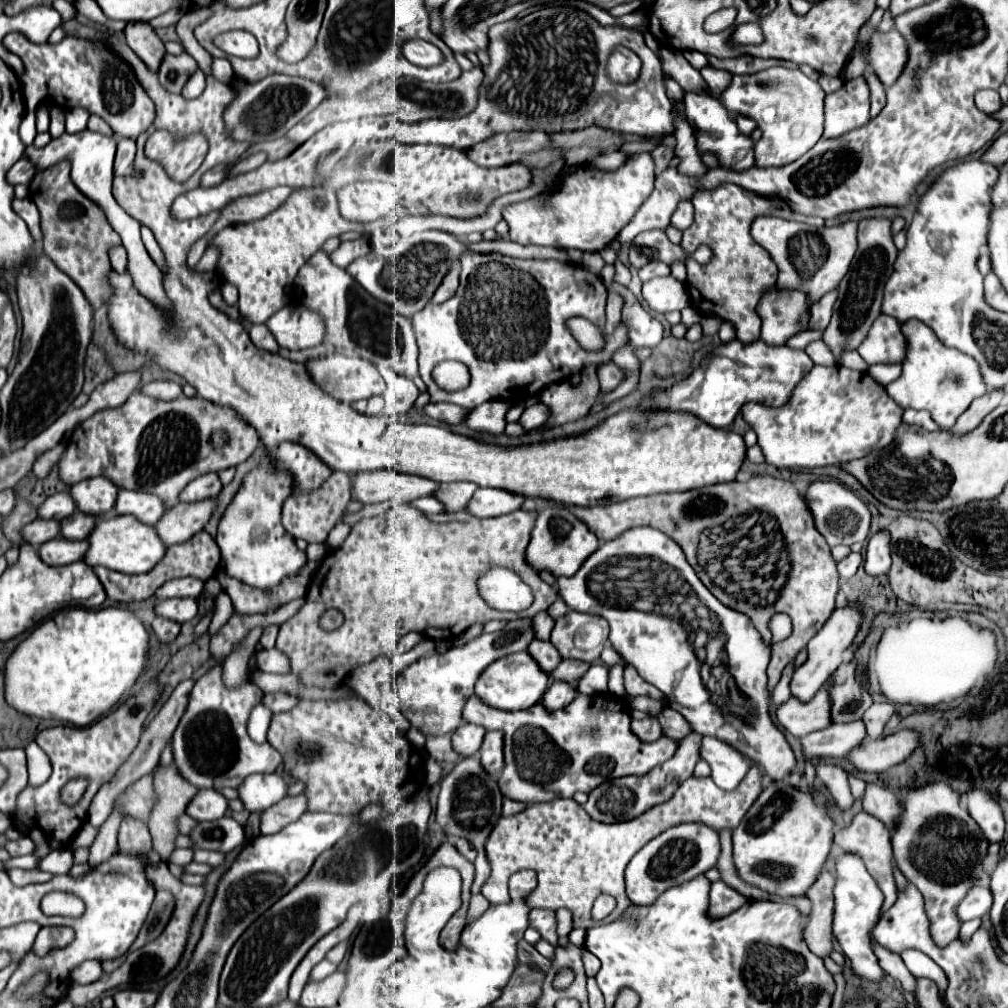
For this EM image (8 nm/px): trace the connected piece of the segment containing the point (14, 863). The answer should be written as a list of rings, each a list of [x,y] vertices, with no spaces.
[[[25,855],[25,857],[11,857],[9,861],[5,861],[5,869],[35,869],[39,861],[35,861],[33,855]]]

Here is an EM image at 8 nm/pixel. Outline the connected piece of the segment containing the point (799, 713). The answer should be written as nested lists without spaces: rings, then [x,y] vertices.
[[[829,677],[819,693],[809,701],[803,703],[797,697],[791,697],[785,705],[777,709],[779,723],[795,737],[805,737],[813,731],[821,731],[833,723],[831,719],[831,685],[833,677]]]

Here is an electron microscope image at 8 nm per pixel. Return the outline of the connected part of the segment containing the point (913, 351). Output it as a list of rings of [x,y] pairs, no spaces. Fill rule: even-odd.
[[[905,321],[901,329],[907,337],[909,349],[901,377],[887,385],[887,393],[903,409],[925,409],[941,429],[949,429],[977,397],[983,397],[987,393],[981,373],[971,357],[957,349],[945,347],[934,331],[921,321]]]

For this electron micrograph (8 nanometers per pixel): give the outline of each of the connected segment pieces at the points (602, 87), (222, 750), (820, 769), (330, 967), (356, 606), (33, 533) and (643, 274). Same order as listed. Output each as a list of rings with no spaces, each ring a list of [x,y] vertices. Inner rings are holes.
[[[545,7],[523,19],[511,19],[507,23],[497,23],[489,33],[489,65],[483,65],[483,83],[479,85],[477,107],[459,119],[427,119],[417,123],[399,123],[395,129],[395,139],[405,145],[415,143],[435,143],[451,145],[467,151],[471,145],[485,141],[495,133],[511,131],[577,131],[589,125],[599,125],[613,131],[635,133],[643,137],[661,137],[673,133],[671,121],[671,103],[663,85],[661,59],[645,45],[643,33],[639,29],[621,27],[621,25],[599,25],[591,15],[575,7]],[[615,45],[625,45],[633,49],[643,61],[643,75],[635,85],[615,85],[605,73],[607,57]]]
[[[213,665],[201,679],[197,679],[187,709],[171,737],[173,761],[187,781],[199,789],[237,789],[247,775],[275,773],[283,763],[281,753],[269,743],[255,743],[245,729],[247,709],[259,701],[263,691],[253,683],[253,673],[247,671],[239,687],[229,689],[223,683],[223,665]]]
[[[815,765],[815,779],[819,783],[823,783],[835,803],[841,807],[841,809],[849,809],[851,803],[853,803],[853,795],[849,791],[849,783],[847,783],[847,771],[839,765]]]
[[[321,957],[321,959],[323,959],[321,962],[315,961],[314,968],[311,967],[312,971],[310,976],[312,981],[321,981],[337,970],[337,965],[325,960],[325,957]]]
[[[397,505],[395,509],[389,509],[385,515],[377,515],[377,517],[365,517],[365,519],[361,519],[359,523],[355,523],[353,525],[353,531],[349,533],[349,537],[343,541],[343,545],[337,549],[337,551],[331,551],[323,561],[321,561],[321,565],[319,565],[319,577],[315,577],[313,579],[313,583],[309,585],[309,591],[307,591],[307,601],[305,601],[305,605],[303,605],[303,609],[293,617],[293,619],[289,619],[287,623],[283,623],[281,627],[279,627],[279,637],[277,637],[277,649],[279,651],[283,651],[283,653],[287,653],[289,657],[291,657],[291,665],[295,665],[295,675],[299,675],[301,677],[301,681],[303,683],[307,683],[307,685],[317,685],[317,687],[327,687],[327,689],[331,689],[331,687],[335,687],[335,685],[341,685],[341,681],[349,675],[349,671],[353,671],[355,667],[359,667],[359,665],[363,665],[363,663],[369,663],[369,661],[373,661],[375,657],[379,657],[381,653],[387,653],[389,651],[389,645],[393,643],[393,641],[397,641],[399,639],[399,635],[397,635],[397,627],[399,627],[399,621],[401,621],[401,635],[405,635],[407,631],[413,631],[413,629],[417,629],[419,633],[423,633],[423,635],[427,635],[427,637],[431,637],[431,639],[435,639],[435,641],[439,641],[439,639],[453,639],[453,637],[457,637],[457,635],[461,635],[469,625],[473,625],[475,621],[481,621],[481,623],[487,623],[487,621],[491,621],[491,619],[511,619],[511,617],[533,617],[535,613],[539,613],[539,611],[543,611],[543,609],[547,609],[555,599],[557,599],[557,591],[555,591],[555,587],[551,587],[549,583],[545,583],[541,577],[539,577],[539,573],[533,569],[533,567],[529,567],[529,563],[525,563],[525,547],[523,545],[527,545],[527,541],[529,541],[529,533],[531,533],[531,529],[533,529],[533,523],[535,523],[535,513],[527,513],[527,511],[519,511],[519,513],[509,513],[509,515],[503,515],[503,517],[493,517],[493,519],[479,519],[479,517],[475,517],[475,515],[471,515],[467,509],[465,511],[459,511],[459,513],[453,513],[453,517],[457,517],[455,521],[449,521],[449,523],[435,523],[435,521],[431,521],[423,511],[419,511],[417,507],[413,507],[413,505]],[[487,565],[503,565],[503,567],[511,567],[511,569],[515,569],[519,575],[521,575],[521,579],[533,589],[533,597],[535,597],[535,601],[533,601],[533,605],[529,607],[529,609],[525,609],[525,611],[521,611],[521,613],[503,613],[503,611],[495,611],[495,609],[491,609],[481,597],[479,597],[479,593],[477,593],[477,585],[475,585],[475,579],[477,579],[477,573],[479,571],[483,571],[483,569],[487,569]],[[327,609],[337,609],[337,611],[341,611],[343,613],[343,617],[345,617],[345,621],[343,621],[343,625],[341,627],[337,627],[337,629],[333,629],[333,631],[325,631],[323,627],[319,627],[319,613],[325,613]],[[381,617],[387,621],[387,625],[397,625],[397,627],[381,627]]]
[[[35,519],[33,523],[25,525],[21,529],[21,535],[25,541],[31,541],[33,545],[43,545],[45,541],[51,541],[55,537],[61,537],[61,523],[49,521],[49,519]]]
[[[649,261],[645,267],[639,269],[639,277],[641,281],[649,281],[653,277],[667,277],[671,271],[667,265],[663,265],[661,261]]]

